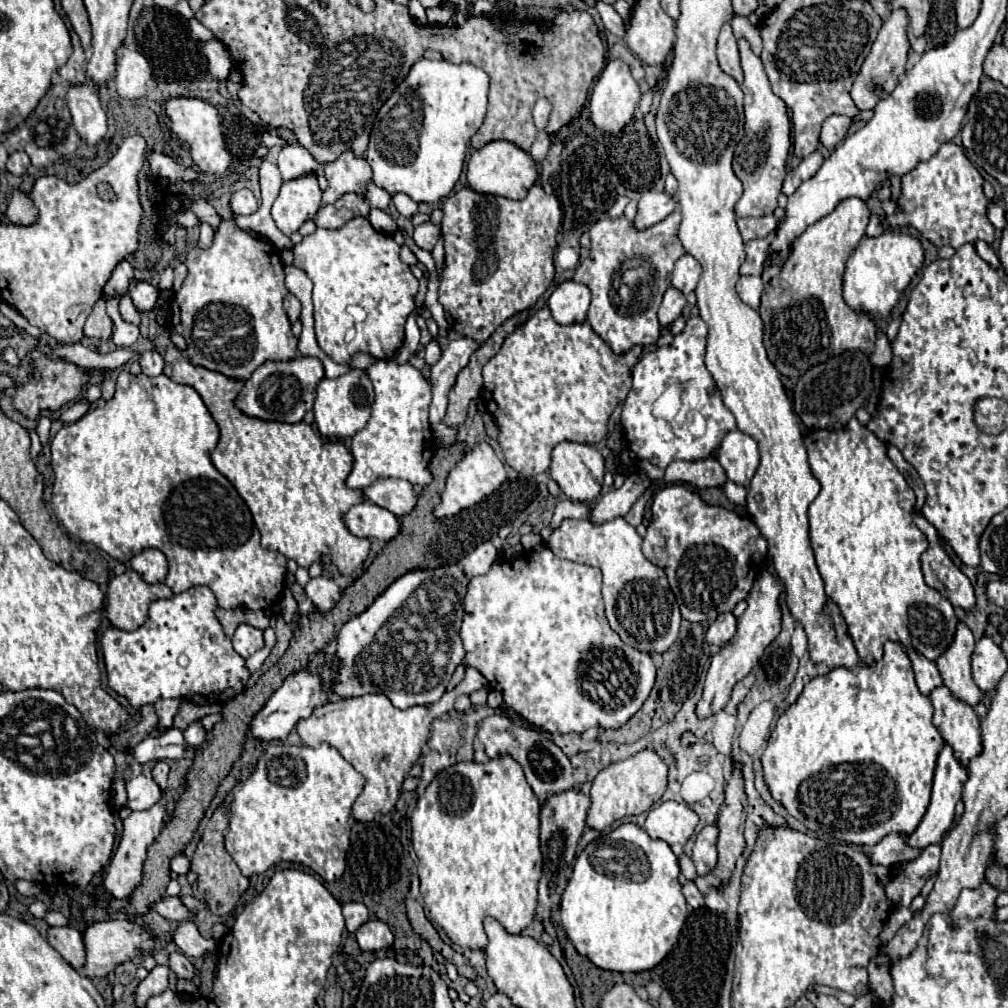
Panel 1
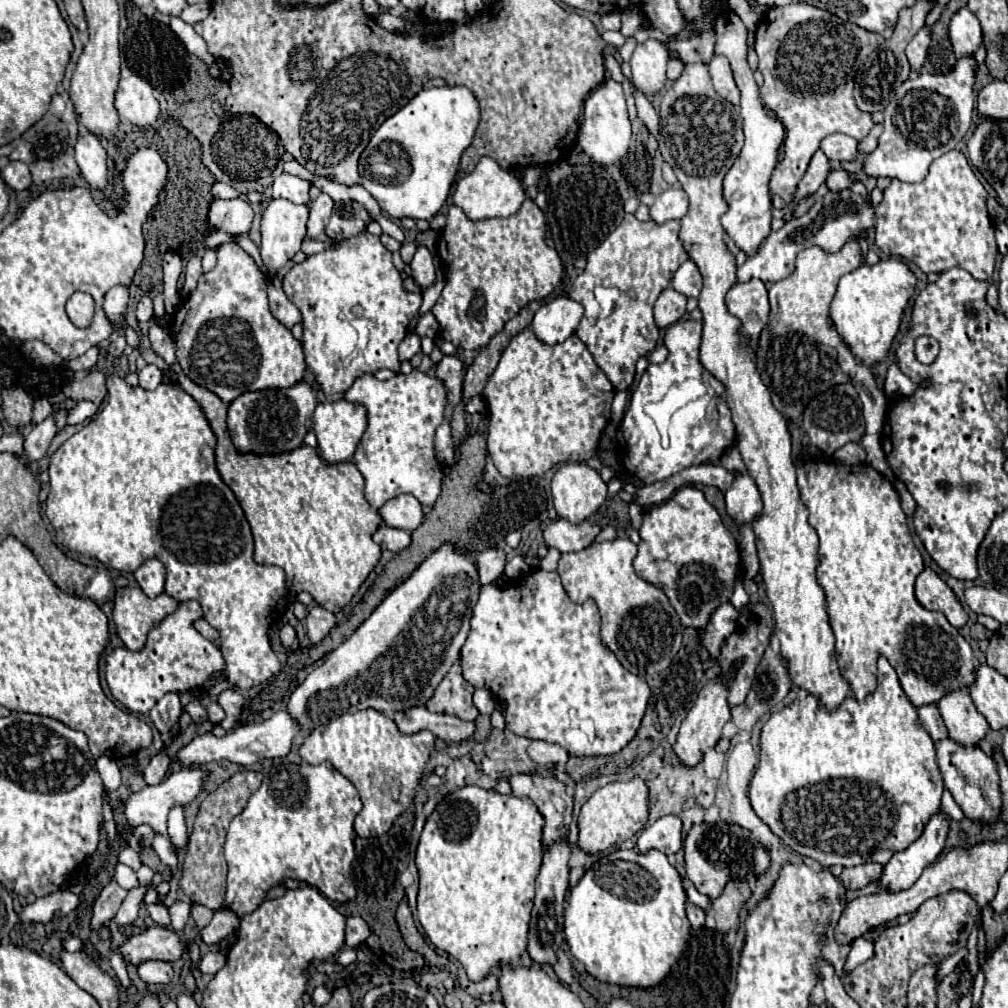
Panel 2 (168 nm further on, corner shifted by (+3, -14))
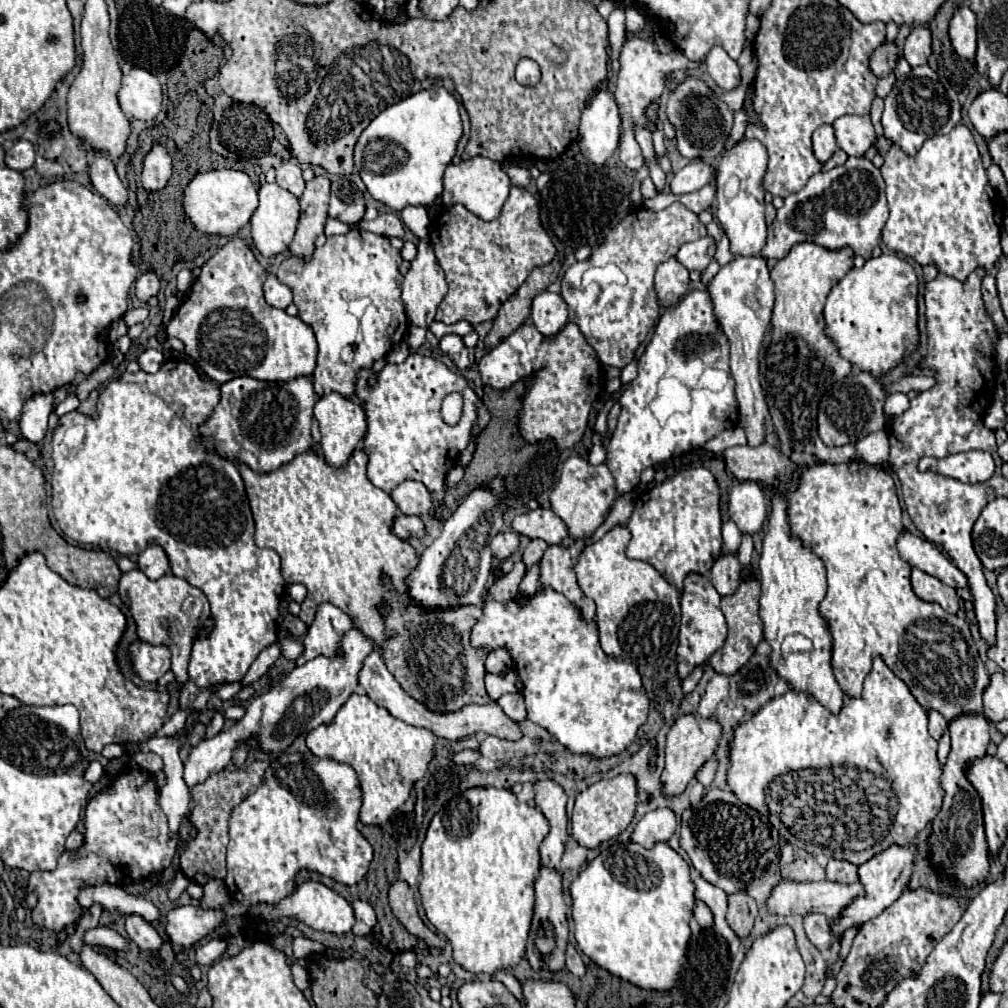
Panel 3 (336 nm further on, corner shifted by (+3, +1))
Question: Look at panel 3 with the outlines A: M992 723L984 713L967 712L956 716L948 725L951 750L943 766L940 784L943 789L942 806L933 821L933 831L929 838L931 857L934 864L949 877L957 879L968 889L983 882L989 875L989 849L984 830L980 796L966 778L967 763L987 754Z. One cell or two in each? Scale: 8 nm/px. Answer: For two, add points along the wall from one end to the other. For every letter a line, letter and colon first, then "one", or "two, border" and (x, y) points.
A: one

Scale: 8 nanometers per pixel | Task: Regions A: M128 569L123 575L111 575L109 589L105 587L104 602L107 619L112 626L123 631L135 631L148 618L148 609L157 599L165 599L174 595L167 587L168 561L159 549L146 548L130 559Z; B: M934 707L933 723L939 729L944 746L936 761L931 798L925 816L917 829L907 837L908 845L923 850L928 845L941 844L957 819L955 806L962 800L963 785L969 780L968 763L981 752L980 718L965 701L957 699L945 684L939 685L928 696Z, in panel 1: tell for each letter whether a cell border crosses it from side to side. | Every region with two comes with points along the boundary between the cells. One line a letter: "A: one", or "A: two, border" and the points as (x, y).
A: two, border (129, 567), (146, 582), (165, 582)
B: two, border (944, 742), (946, 741), (951, 746), (955, 754), (967, 766)

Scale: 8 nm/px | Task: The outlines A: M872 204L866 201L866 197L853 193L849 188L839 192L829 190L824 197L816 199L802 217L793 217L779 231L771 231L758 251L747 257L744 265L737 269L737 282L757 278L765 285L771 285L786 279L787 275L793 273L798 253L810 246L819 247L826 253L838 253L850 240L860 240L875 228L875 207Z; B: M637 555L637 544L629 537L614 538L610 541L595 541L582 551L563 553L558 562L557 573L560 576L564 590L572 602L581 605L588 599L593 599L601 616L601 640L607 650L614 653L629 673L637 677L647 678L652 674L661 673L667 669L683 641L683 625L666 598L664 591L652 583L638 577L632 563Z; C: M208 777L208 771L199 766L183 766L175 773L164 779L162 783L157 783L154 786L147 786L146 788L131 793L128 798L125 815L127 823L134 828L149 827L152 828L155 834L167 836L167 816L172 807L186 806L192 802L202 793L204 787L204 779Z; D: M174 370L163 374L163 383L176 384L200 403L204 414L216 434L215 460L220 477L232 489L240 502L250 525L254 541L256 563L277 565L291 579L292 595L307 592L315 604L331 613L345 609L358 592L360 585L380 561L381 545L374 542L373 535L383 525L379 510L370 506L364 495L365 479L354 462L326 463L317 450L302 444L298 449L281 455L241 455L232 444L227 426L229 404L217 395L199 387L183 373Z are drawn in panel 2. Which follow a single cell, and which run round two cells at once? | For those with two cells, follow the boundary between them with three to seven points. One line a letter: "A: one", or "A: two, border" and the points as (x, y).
A: one
B: one
C: one
D: one

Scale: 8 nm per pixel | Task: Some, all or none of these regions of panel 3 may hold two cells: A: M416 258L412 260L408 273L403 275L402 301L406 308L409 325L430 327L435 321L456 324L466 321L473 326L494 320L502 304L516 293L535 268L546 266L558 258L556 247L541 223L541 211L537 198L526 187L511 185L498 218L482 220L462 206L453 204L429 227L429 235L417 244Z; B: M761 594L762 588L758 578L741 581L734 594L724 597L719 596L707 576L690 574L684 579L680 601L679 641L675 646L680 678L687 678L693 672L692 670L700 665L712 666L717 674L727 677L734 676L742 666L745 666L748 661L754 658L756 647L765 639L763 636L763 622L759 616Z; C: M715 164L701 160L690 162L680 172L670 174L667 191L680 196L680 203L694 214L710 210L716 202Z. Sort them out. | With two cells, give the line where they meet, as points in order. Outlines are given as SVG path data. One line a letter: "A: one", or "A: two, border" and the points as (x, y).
A: two, border (428, 236), (447, 285), (447, 291), (437, 305), (434, 316), (435, 320)
B: two, border (721, 597), (719, 609), (725, 620), (726, 634), (724, 642), (707, 660), (707, 664)
C: two, border (713, 184), (710, 182), (695, 191), (680, 196)

